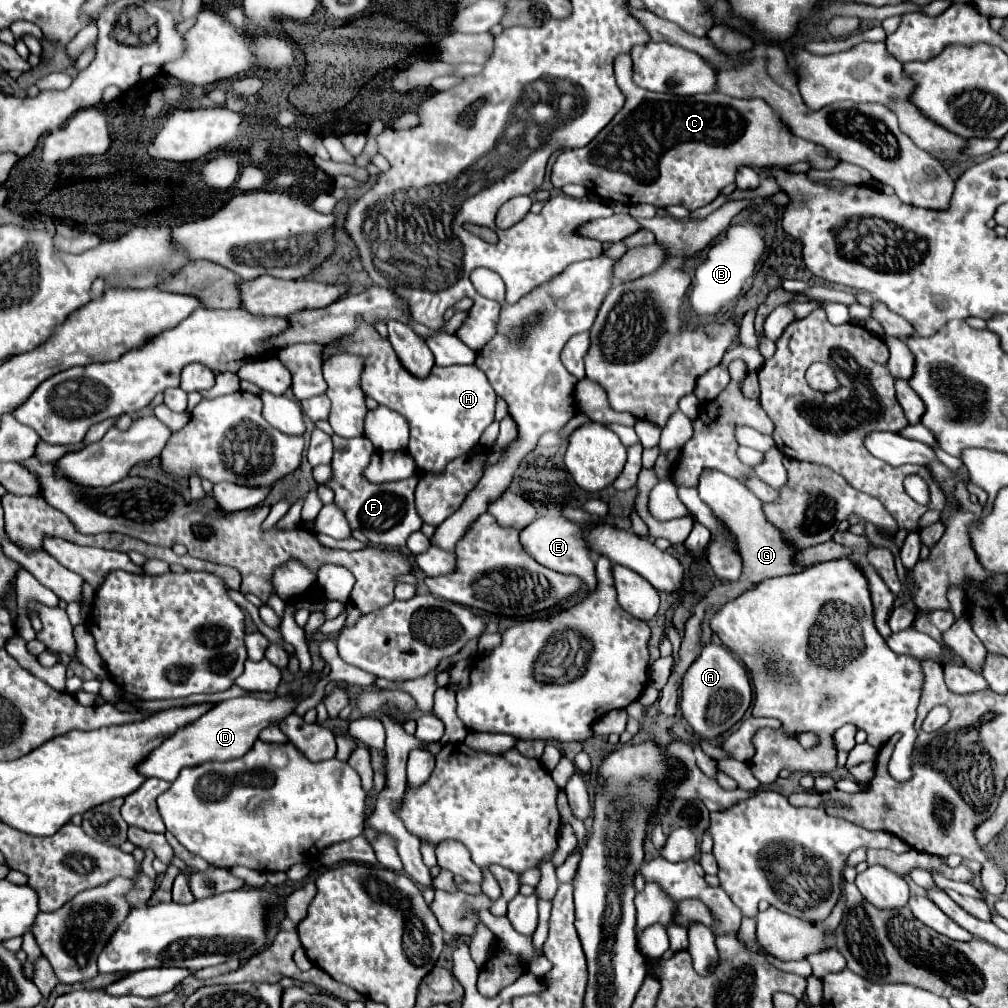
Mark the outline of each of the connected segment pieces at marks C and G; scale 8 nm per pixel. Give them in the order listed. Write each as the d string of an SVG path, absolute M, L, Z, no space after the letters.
M620 54L616 58L614 74L620 90L626 96L624 108L590 144L586 144L584 148L564 150L556 158L550 178L554 188L562 188L566 184L582 184L604 200L620 202L620 194L624 194L632 204L644 202L660 208L680 204L694 212L710 204L722 188L730 186L740 166L788 166L796 162L808 162L812 164L812 168L822 170L836 166L836 160L828 158L826 148L794 136L782 124L780 116L776 116L776 112L760 98L738 100L722 92L700 96L676 96L644 90L636 86L632 80L632 60L628 54Z
M705 469L700 475L700 484L698 484L698 492L700 498L714 510L714 514L718 518L722 518L726 522L726 526L732 530L732 534L736 536L738 544L740 544L740 554L744 558L744 568L738 580L734 582L726 582L726 584L718 584L714 586L696 606L694 606L694 614L688 618L686 622L686 630L684 630L684 638L680 644L680 652L678 652L678 662L674 664L674 670L666 682L666 686L660 692L660 700L658 700L658 710L666 716L674 716L678 710L678 690L682 684L682 676L686 674L688 666L692 666L692 662L698 658L700 650L702 650L702 622L706 616L708 608L720 610L728 600L734 600L736 596L740 596L746 588L752 588L754 584L762 582L764 578L772 578L772 576L784 576L784 574L796 574L806 570L806 566L796 562L796 554L800 552L800 548L792 548L792 544L788 544L784 540L784 536L780 536L780 530L774 524L768 524L764 510L762 510L762 502L744 486L740 484L736 478L730 478L718 470Z

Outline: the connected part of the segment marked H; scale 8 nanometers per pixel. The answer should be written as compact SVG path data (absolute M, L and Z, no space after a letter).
M360 324L360 330L354 336L342 338L340 342L344 346L338 350L324 348L322 358L328 360L332 354L340 352L352 352L366 358L362 372L362 390L380 406L392 408L408 420L408 454L416 460L420 472L444 472L452 458L470 452L478 444L480 434L494 422L496 392L484 372L480 372L480 368L476 368L474 364L448 368L434 366L428 378L418 380L416 376L406 372L404 366L400 366L390 342L386 338L380 338L378 332L368 324Z

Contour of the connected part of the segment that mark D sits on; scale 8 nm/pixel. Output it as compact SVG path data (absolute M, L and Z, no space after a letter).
M300 694L290 696L276 696L274 700L262 700L262 698L234 698L216 704L210 712L206 712L196 722L188 724L188 728L180 728L174 736L162 742L160 748L156 748L142 764L140 772L146 778L162 778L168 782L174 782L178 772L186 766L198 766L206 760L232 760L244 756L252 744L258 740L258 734L268 726L278 726L280 720L284 720L282 714L290 716L294 714L296 706L300 702Z

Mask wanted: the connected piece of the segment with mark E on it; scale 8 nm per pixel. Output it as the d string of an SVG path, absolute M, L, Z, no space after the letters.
M544 516L544 518L536 518L532 524L520 530L520 544L542 566L556 570L560 574L576 574L584 578L590 590L594 590L598 586L598 580L594 576L594 560L590 558L584 536L580 534L582 530L578 528L578 524L568 522L566 518L560 516Z

